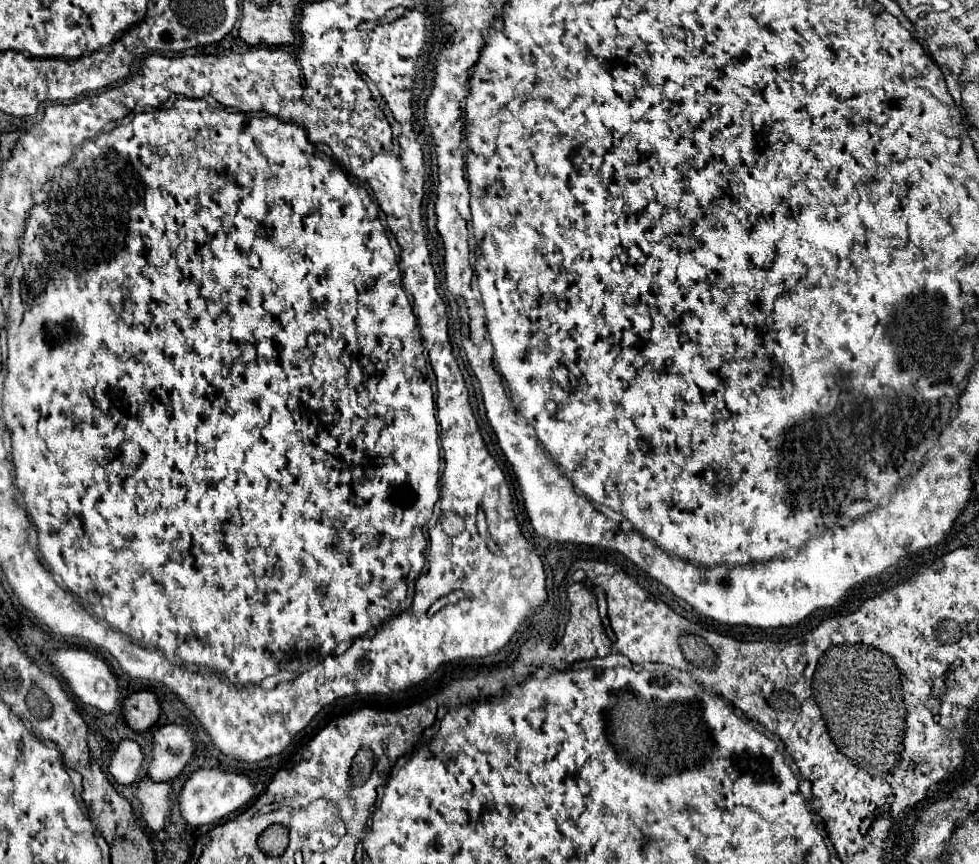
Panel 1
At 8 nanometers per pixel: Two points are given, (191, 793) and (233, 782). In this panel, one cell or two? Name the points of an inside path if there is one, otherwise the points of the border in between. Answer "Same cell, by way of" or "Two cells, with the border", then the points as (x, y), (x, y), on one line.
Same cell, by way of (190, 791), (210, 782)

